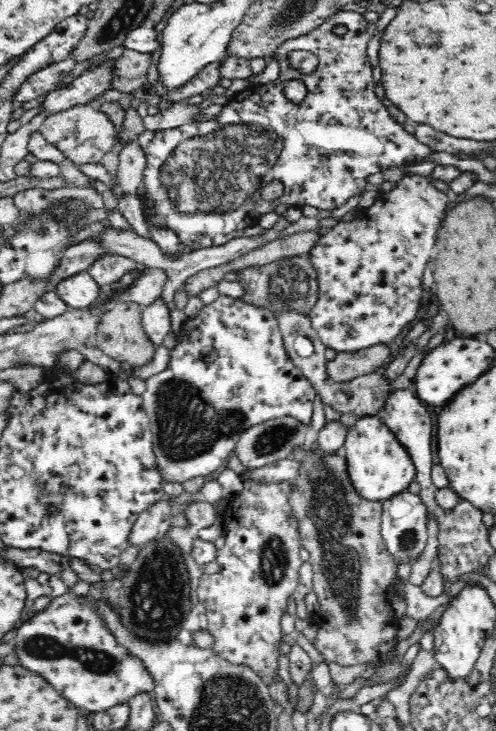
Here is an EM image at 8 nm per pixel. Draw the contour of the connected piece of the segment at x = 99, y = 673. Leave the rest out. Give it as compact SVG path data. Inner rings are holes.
M70 589L61 596L54 597L42 611L37 611L30 620L13 631L14 655L20 665L44 676L64 697L74 701L86 715L104 712L115 704L129 701L132 696L154 690L154 681L142 662L138 661L126 648L120 647L115 636L100 622L98 612L84 596L78 596Z

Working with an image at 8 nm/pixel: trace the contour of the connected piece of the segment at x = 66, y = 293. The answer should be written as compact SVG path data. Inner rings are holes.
M87 270L64 278L55 288L62 300L77 310L90 308L96 304L100 290L100 285Z

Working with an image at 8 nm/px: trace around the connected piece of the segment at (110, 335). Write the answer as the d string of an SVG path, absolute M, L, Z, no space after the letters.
M116 301L116 304L105 312L97 328L97 347L118 363L127 362L134 368L145 366L152 362L155 348L149 342L142 327L142 316L145 308L138 301Z

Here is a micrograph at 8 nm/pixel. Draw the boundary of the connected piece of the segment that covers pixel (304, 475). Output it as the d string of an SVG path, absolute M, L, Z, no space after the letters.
M296 448L290 458L301 462L300 476L292 481L294 494L290 496L290 505L296 511L296 517L300 519L300 544L310 555L313 591L318 598L320 616L324 618L324 622L318 622L315 648L322 653L326 661L342 667L372 664L374 676L364 678L364 681L368 681L368 687L392 684L392 688L398 689L407 682L411 668L406 668L404 658L396 658L400 642L394 642L394 618L387 611L386 592L397 569L382 538L381 503L367 501L357 494L348 478L345 456L324 455L320 449L309 452L304 448Z

